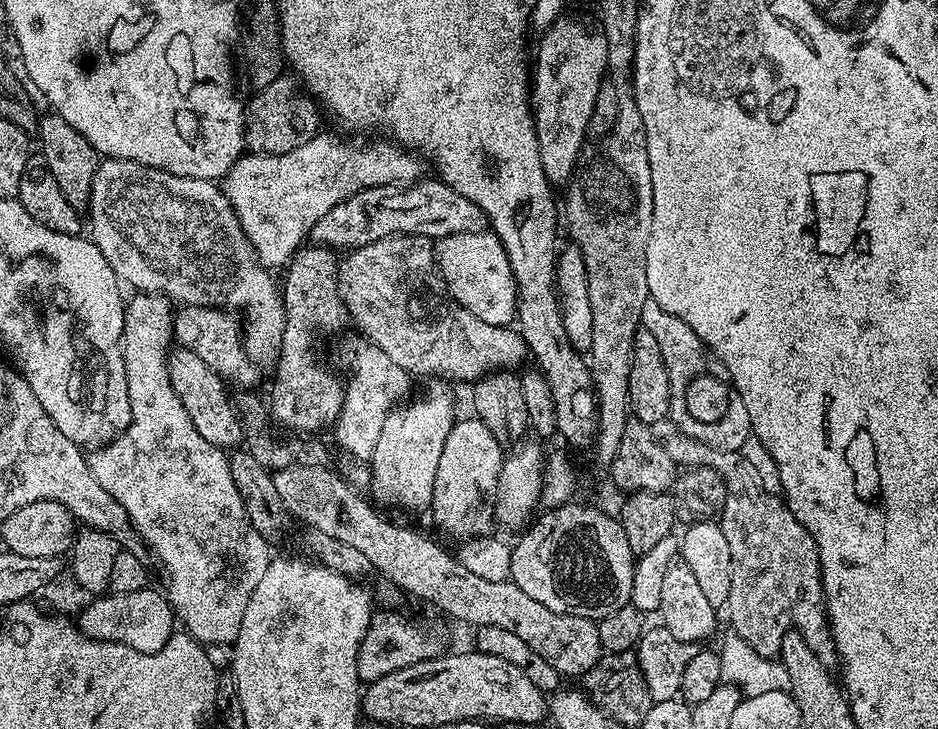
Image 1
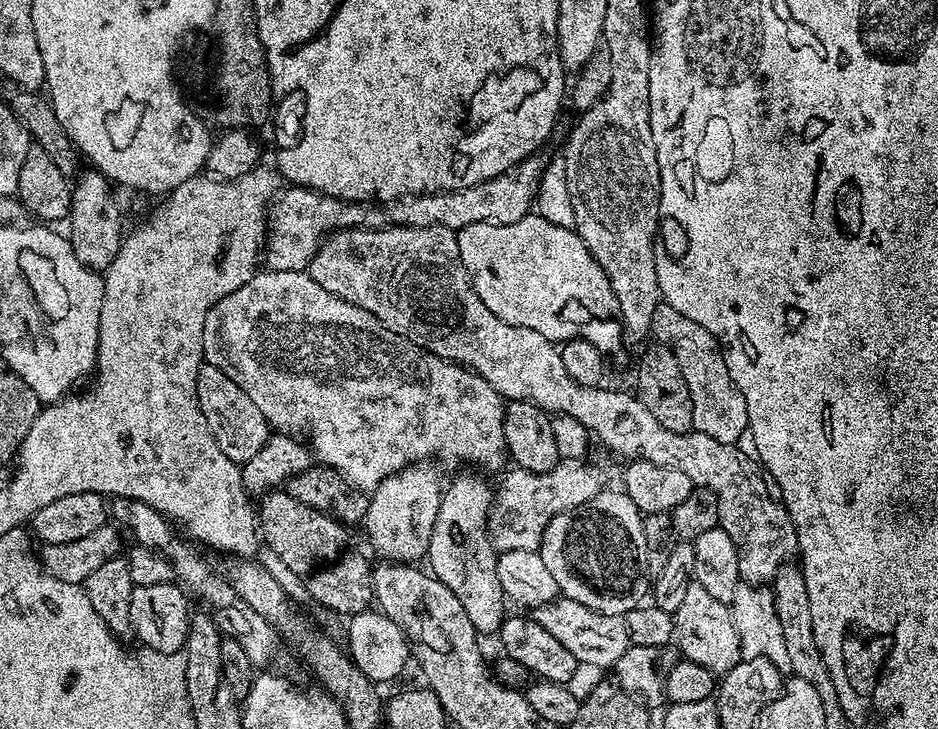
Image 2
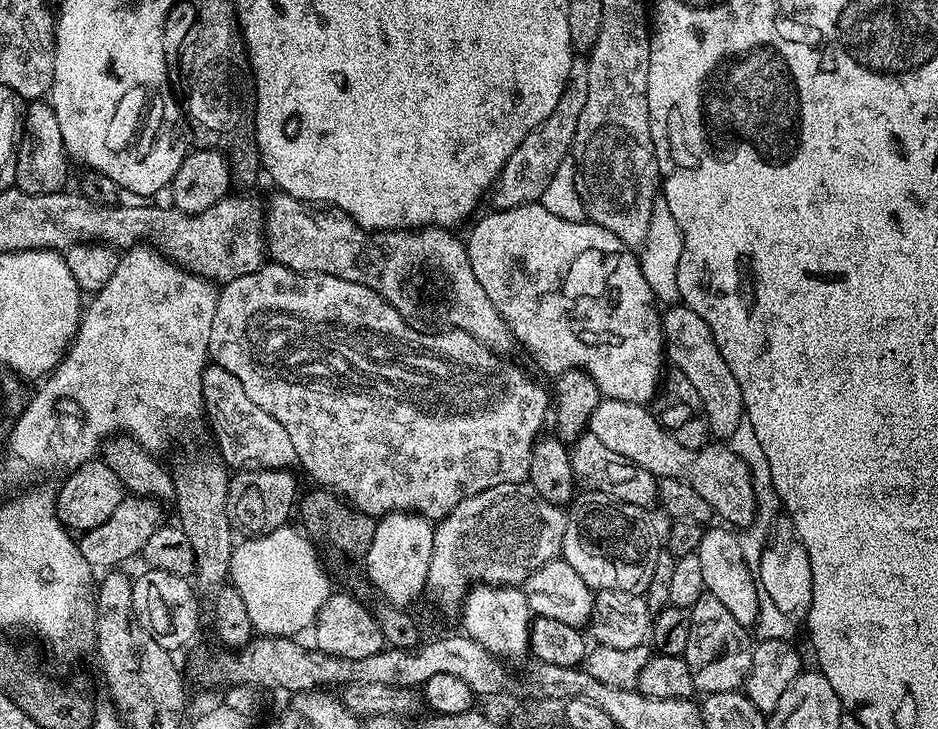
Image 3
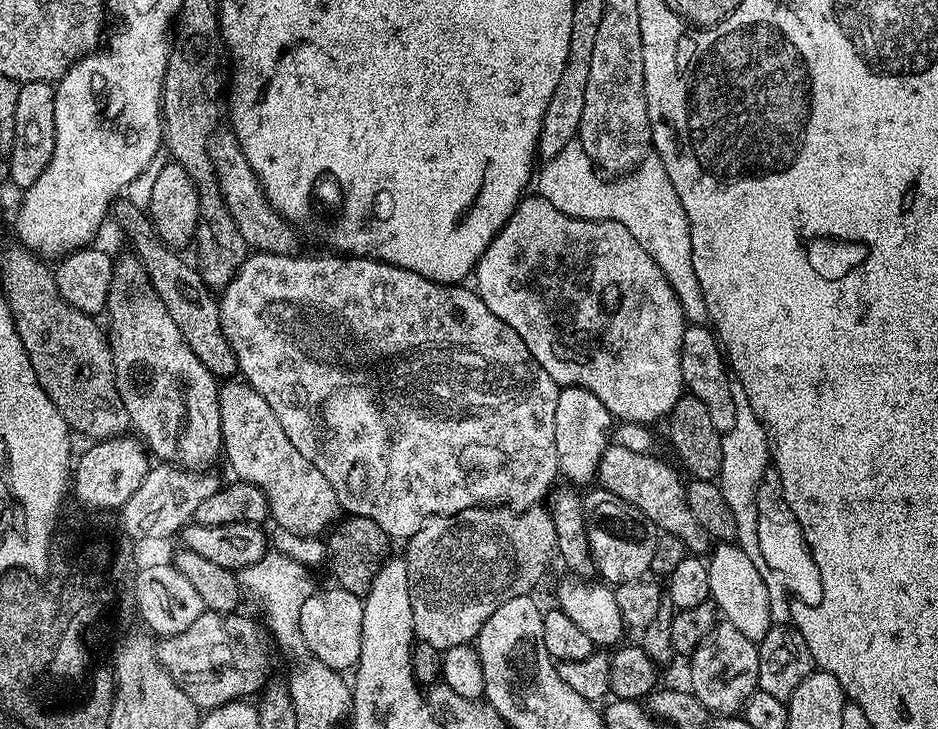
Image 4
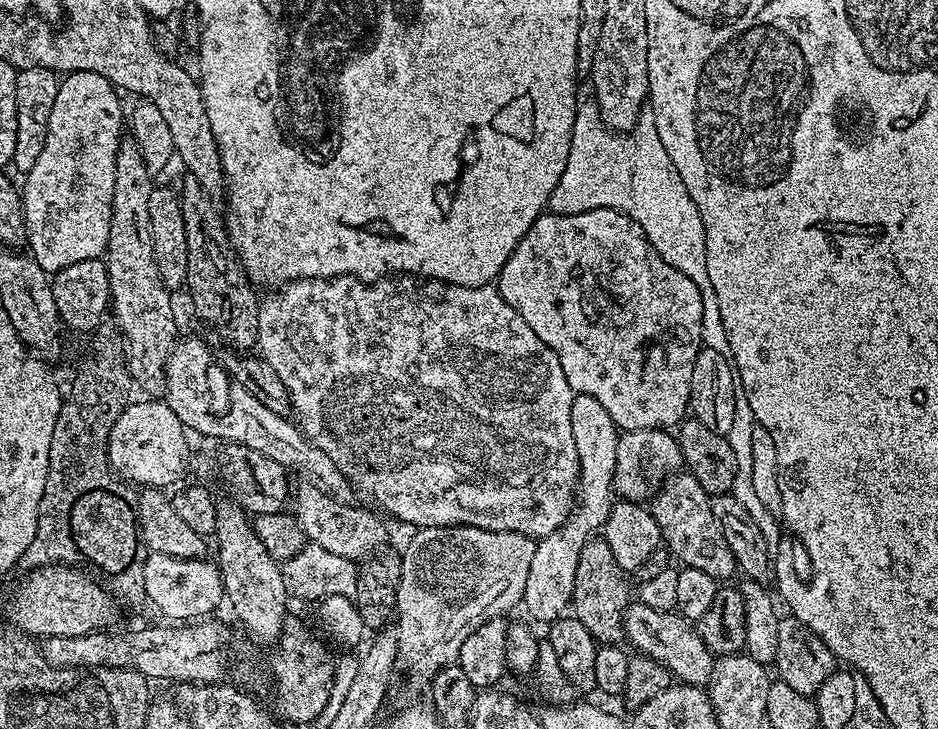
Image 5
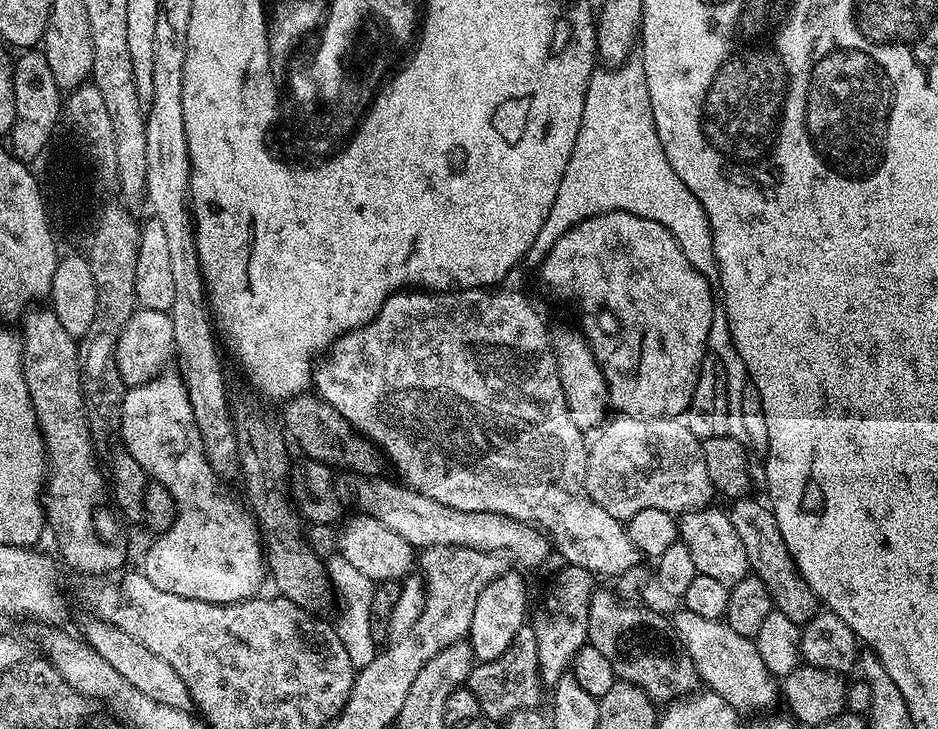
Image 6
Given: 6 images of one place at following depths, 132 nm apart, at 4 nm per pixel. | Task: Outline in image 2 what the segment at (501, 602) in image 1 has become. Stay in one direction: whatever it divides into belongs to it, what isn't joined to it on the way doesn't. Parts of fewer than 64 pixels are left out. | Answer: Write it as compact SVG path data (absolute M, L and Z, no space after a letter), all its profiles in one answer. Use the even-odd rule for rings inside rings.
M565 598L551 600L549 604L535 609L534 619L538 626L542 626L542 630L550 630L550 634L554 634L554 638L558 638L558 642L562 642L562 646L566 646L566 650L570 650L570 654L574 654L574 658L581 665L611 669L630 647L624 616L596 612L581 602Z

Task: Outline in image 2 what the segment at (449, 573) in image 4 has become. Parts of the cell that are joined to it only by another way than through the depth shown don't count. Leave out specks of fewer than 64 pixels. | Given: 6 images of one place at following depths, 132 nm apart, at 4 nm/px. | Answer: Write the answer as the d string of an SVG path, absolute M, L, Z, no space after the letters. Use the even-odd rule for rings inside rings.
M560 462L548 473L530 473L517 466L512 468L513 472L505 471L504 481L500 489L495 489L492 508L488 511L488 536L496 552L537 551L546 526L555 516L574 510L605 491L599 466L588 463Z

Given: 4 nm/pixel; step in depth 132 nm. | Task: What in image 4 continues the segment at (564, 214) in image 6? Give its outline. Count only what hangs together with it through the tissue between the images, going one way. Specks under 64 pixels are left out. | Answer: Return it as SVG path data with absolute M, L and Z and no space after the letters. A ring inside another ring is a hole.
M574 139L566 146L562 146L562 154L547 161L543 167L541 172L539 169L534 180L534 188L539 196L546 198L550 206L562 210L562 214L567 216L573 216L579 220L613 220L626 226L630 234L634 234L638 246L642 246L642 250L646 250L646 254L650 254L650 258L658 262L658 270L662 270L662 274L666 274L666 278L674 286L685 317L698 324L709 323L706 298L702 294L702 286L698 284L698 274L694 274L692 247L690 246L690 222L678 198L678 190L674 190L674 182L670 182L670 174L666 174L666 166L659 156L650 154L641 164L632 169L630 174L621 175L619 178L608 178L612 180L603 180L600 177L603 175L598 171L594 161L589 158L584 145L579 139Z

